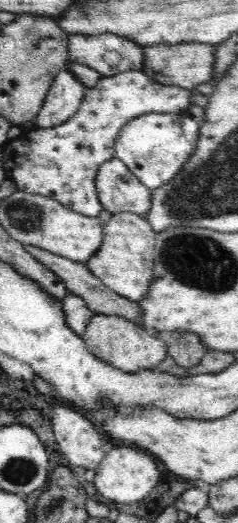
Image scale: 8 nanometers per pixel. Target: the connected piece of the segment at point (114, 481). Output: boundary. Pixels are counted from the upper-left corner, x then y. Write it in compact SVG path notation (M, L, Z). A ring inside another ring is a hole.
M123 447L121 449L111 448L107 451L106 457L101 461L101 465L97 467L93 486L95 491L103 499L114 502L118 506L136 503L143 500L153 487L159 484L162 476L151 459L153 456L145 451L132 447Z

